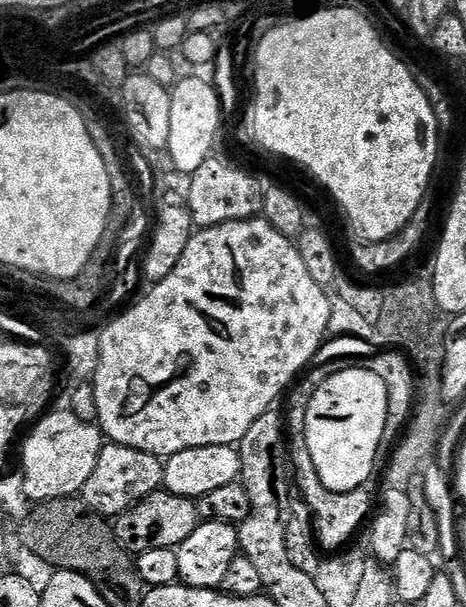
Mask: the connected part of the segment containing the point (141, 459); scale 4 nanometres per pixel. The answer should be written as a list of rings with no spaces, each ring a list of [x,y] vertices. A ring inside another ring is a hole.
[[[108,442],[100,449],[94,474],[86,478],[82,499],[98,515],[115,518],[132,508],[142,498],[149,496],[151,492],[161,491],[163,483],[164,465],[161,457],[134,450],[130,446]]]

